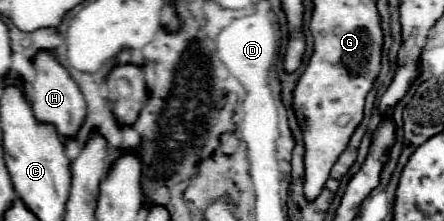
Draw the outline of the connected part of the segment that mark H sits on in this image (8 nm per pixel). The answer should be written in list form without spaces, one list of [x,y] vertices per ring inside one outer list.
[[[43,48],[37,50],[37,54],[33,56],[33,68],[35,68],[35,82],[31,86],[29,102],[31,102],[35,118],[39,122],[55,124],[61,136],[73,138],[85,118],[85,100],[83,100],[79,86],[73,82],[67,68],[61,66],[59,58],[51,50],[43,50]]]

